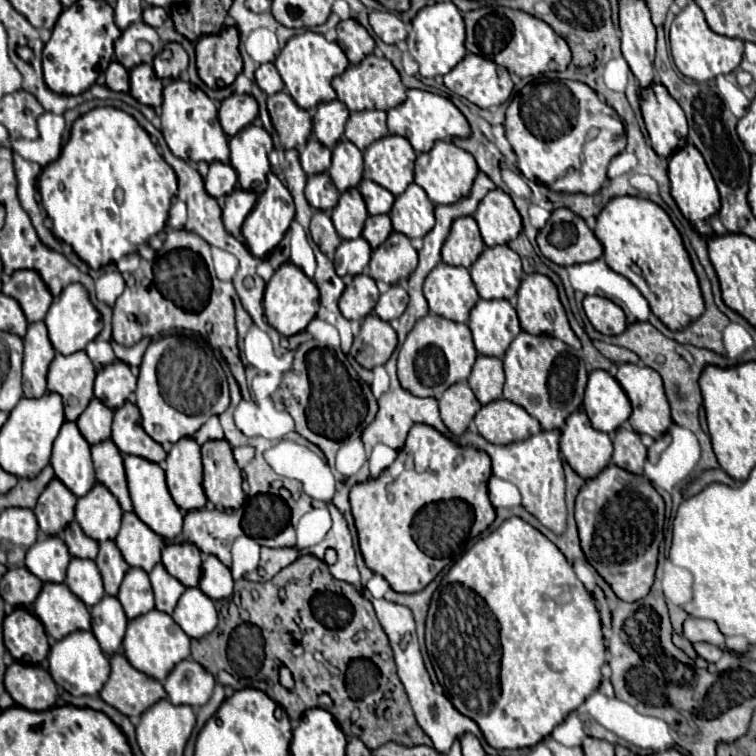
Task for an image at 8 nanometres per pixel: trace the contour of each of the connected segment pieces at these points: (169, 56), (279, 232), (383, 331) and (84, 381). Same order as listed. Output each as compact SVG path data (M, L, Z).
M166 43L156 55L152 67L160 79L178 79L188 67L188 55L178 43Z
M270 173L268 175L266 191L260 195L256 207L252 209L252 213L246 217L246 221L242 225L242 235L246 239L246 245L248 245L250 253L254 257L258 257L258 259L266 259L278 247L278 243L282 241L282 237L288 231L292 221L294 221L294 201L292 201L292 195L286 189L286 185L274 173Z
M368 315L362 321L362 329L352 345L352 357L366 369L384 365L398 345L398 335L390 323L382 321L378 315Z
M84 351L66 355L66 357L56 353L56 357L54 357L54 361L50 363L50 369L48 369L48 391L58 393L62 397L66 421L76 421L82 415L82 411L88 407L88 403L94 397L94 379L96 379L94 365Z

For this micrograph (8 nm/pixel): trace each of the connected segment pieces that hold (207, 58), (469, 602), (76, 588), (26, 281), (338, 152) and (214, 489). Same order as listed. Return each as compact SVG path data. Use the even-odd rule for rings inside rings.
M226 27L220 35L204 35L196 43L196 67L200 79L210 89L222 89L234 83L242 73L238 53L238 29Z
M510 517L498 529L494 529L492 533L480 537L444 575L440 587L436 589L436 595L432 595L432 603L430 603L427 613L425 644L430 655L430 661L434 665L434 673L440 681L440 685L444 687L446 697L452 701L452 705L462 715L466 715L466 717L470 717L478 723L478 727L482 729L488 745L494 747L494 749L526 749L526 747L534 747L536 743L546 739L552 733L552 729L558 723L564 721L564 717L570 711L578 709L584 703L584 699L588 699L588 695L592 695L592 691L598 689L598 685L602 681L600 669L606 663L602 621L600 621L600 613L596 609L594 597L586 591L582 581L576 577L576 573L574 573L570 561L564 557L564 553L546 535L542 535L536 527L532 527L530 523L526 523L520 517Z
M74 557L68 565L66 581L64 581L70 591L88 607L96 605L104 597L104 587L102 587L102 577L94 561L90 559L78 559Z
M16 271L4 285L2 293L16 299L28 319L28 323L42 321L52 305L54 297L46 289L36 271Z
M342 137L332 149L332 165L328 173L340 193L356 187L362 179L362 151Z
M206 441L202 445L204 493L210 503L224 509L240 509L246 501L242 489L242 471L232 457L228 441Z

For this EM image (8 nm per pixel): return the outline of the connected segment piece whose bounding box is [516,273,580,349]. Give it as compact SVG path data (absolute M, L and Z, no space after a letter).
M530 273L522 279L520 283L520 289L518 289L518 303L516 303L516 311L518 311L518 319L520 319L520 327L528 333L534 333L534 335L550 335L550 337L556 337L556 339L562 339L566 345L574 347L574 349L580 349L580 341L578 337L574 335L574 331L570 329L568 325L568 319L566 319L566 313L564 313L564 307L558 299L558 289L556 285L542 273Z

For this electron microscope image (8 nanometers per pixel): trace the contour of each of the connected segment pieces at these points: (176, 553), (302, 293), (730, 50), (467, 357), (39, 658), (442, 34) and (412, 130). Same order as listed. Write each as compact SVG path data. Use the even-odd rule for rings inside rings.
M168 545L162 551L162 563L166 571L176 577L184 587L198 587L202 571L202 553L190 545Z
M284 263L268 281L266 293L264 293L264 311L266 311L266 321L284 337L292 337L308 327L308 323L316 317L318 313L318 299L320 293L314 285L312 279L308 279L298 267L292 263Z
M690 1L672 21L670 53L672 53L676 67L680 69L680 73L684 77L694 79L694 81L710 81L716 75L720 75L720 73L726 75L740 65L742 53L744 53L744 43L740 39L732 39L732 37L724 37L724 35L714 33L708 27L702 9L694 1Z
M428 313L408 333L404 345L398 353L398 377L404 389L408 389L412 395L418 397L436 397L454 383L466 381L470 375L470 369L476 361L476 347L472 341L472 333L466 323L456 323L450 319L444 319L436 313Z
M24 607L4 619L4 645L18 663L26 665L40 665L50 649L44 625Z
M434 3L422 7L412 19L412 31L408 33L408 51L420 65L422 77L446 75L466 55L464 49L464 19L454 3Z
M408 89L408 99L392 109L388 109L388 129L392 135L402 135L406 137L414 151L430 151L432 145L438 139L452 141L454 137L468 137L470 127L466 117L452 105L450 99L430 93L430 91L420 91L420 89Z

